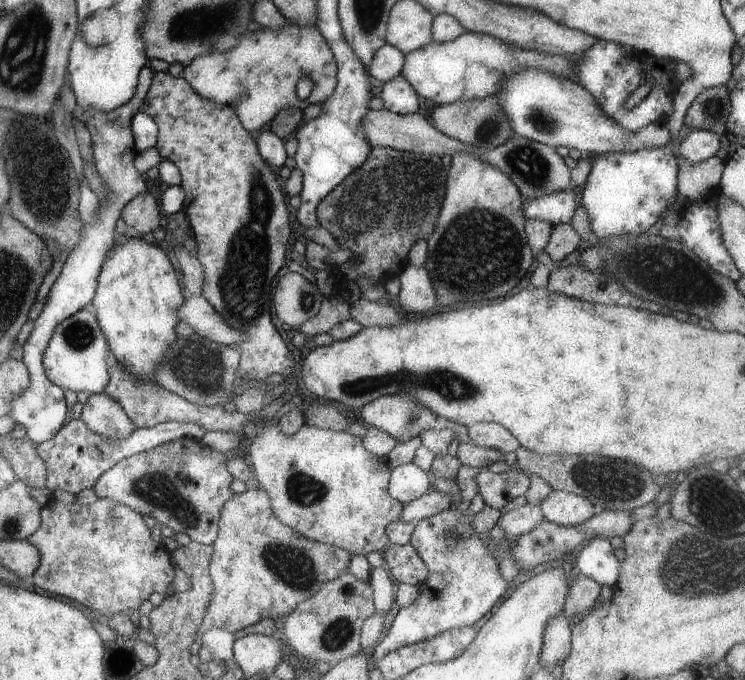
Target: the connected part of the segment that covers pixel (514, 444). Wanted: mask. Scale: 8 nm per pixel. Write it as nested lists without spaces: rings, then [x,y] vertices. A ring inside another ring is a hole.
[[[479,422],[467,429],[470,442],[481,447],[511,453],[521,446],[521,442],[510,431],[498,423]]]

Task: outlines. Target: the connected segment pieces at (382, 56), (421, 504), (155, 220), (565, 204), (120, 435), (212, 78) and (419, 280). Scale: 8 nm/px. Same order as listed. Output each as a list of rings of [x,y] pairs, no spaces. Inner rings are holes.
[[[384,43],[372,59],[368,70],[369,76],[373,76],[375,83],[381,85],[392,77],[401,73],[405,63],[405,54],[390,43]]]
[[[431,488],[420,498],[403,505],[400,519],[406,522],[419,521],[452,508],[452,502],[453,498],[450,495]]]
[[[147,190],[124,205],[121,217],[133,234],[138,236],[152,232],[161,224],[160,206]]]
[[[572,187],[567,191],[552,193],[537,199],[523,198],[523,211],[526,218],[537,218],[548,221],[555,227],[559,224],[570,223],[576,216],[576,198]]]
[[[106,393],[90,395],[83,405],[81,419],[93,433],[114,440],[127,439],[138,429],[125,408]]]
[[[288,23],[278,32],[266,28],[260,32],[248,32],[231,51],[197,56],[183,68],[181,76],[205,99],[234,107],[244,128],[252,132],[270,122],[281,108],[305,109],[310,104],[320,104],[330,98],[337,85],[337,62],[328,41],[316,25],[298,27]],[[302,76],[310,77],[313,82],[312,92],[305,99],[297,95],[297,84]]]
[[[408,264],[398,277],[401,291],[393,301],[400,311],[407,315],[432,314],[437,296],[426,268]]]

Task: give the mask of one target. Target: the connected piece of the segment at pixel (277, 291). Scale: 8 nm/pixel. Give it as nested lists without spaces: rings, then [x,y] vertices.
[[[285,269],[274,284],[272,306],[276,316],[294,329],[316,316],[322,301],[317,285],[299,273]]]

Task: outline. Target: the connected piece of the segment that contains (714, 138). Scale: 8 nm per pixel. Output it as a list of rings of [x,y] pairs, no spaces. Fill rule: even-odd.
[[[693,129],[681,140],[677,158],[699,163],[716,154],[722,154],[725,148],[723,137],[714,131]]]

